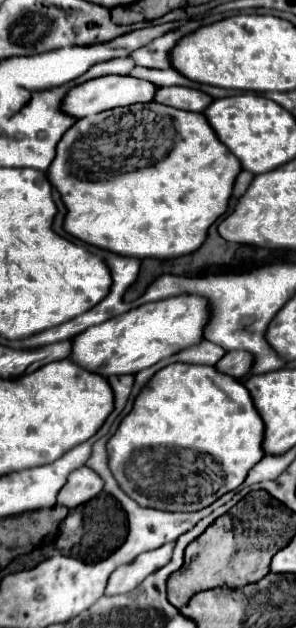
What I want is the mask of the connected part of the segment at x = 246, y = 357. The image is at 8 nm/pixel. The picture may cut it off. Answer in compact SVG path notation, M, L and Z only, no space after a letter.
M229 351L215 367L235 379L243 379L253 367L253 355L249 351Z

